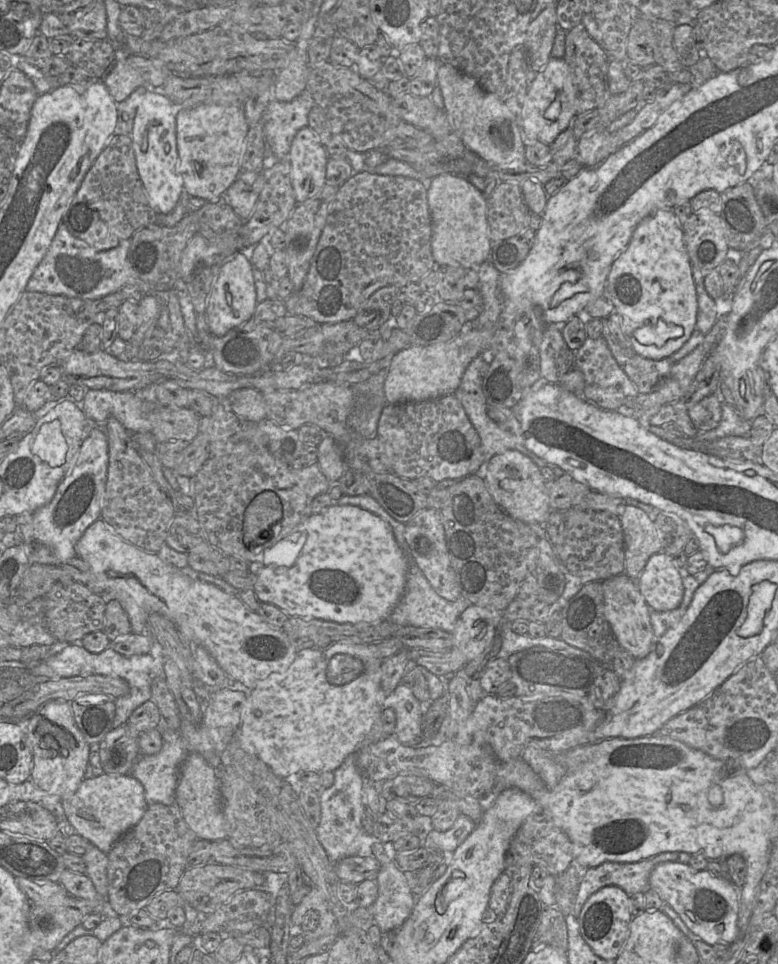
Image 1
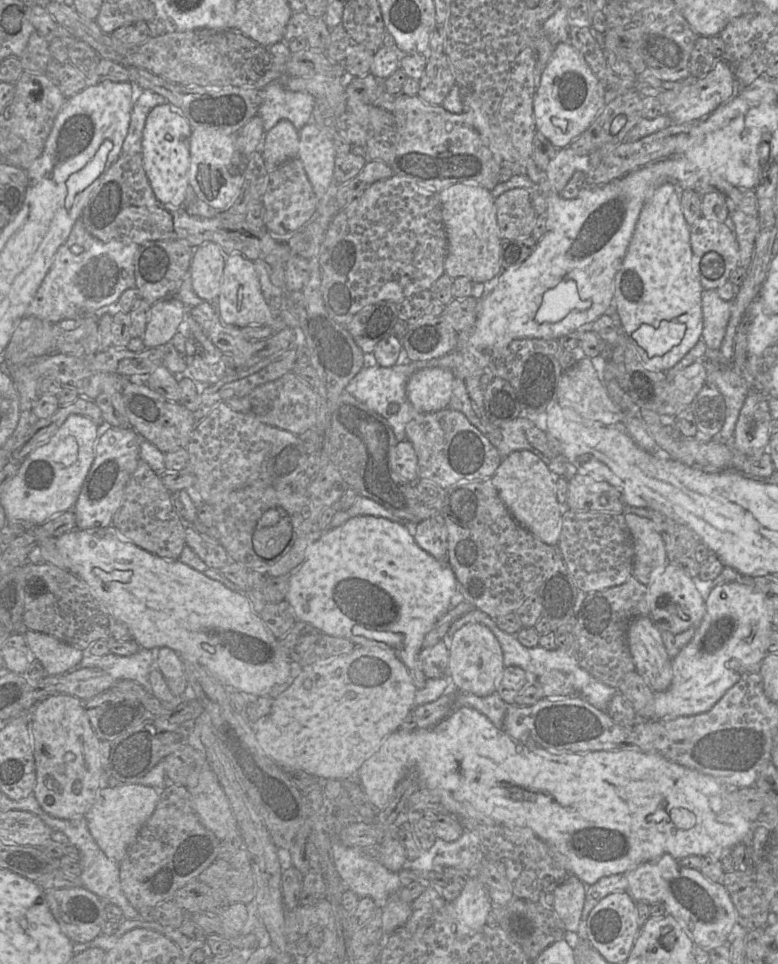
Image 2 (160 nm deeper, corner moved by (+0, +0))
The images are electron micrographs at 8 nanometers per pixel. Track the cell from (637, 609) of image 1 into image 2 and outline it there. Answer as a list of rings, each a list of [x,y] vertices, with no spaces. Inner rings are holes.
[[[638,616],[630,620],[626,637],[636,671],[654,692],[668,689],[673,678],[672,659],[651,617]]]

